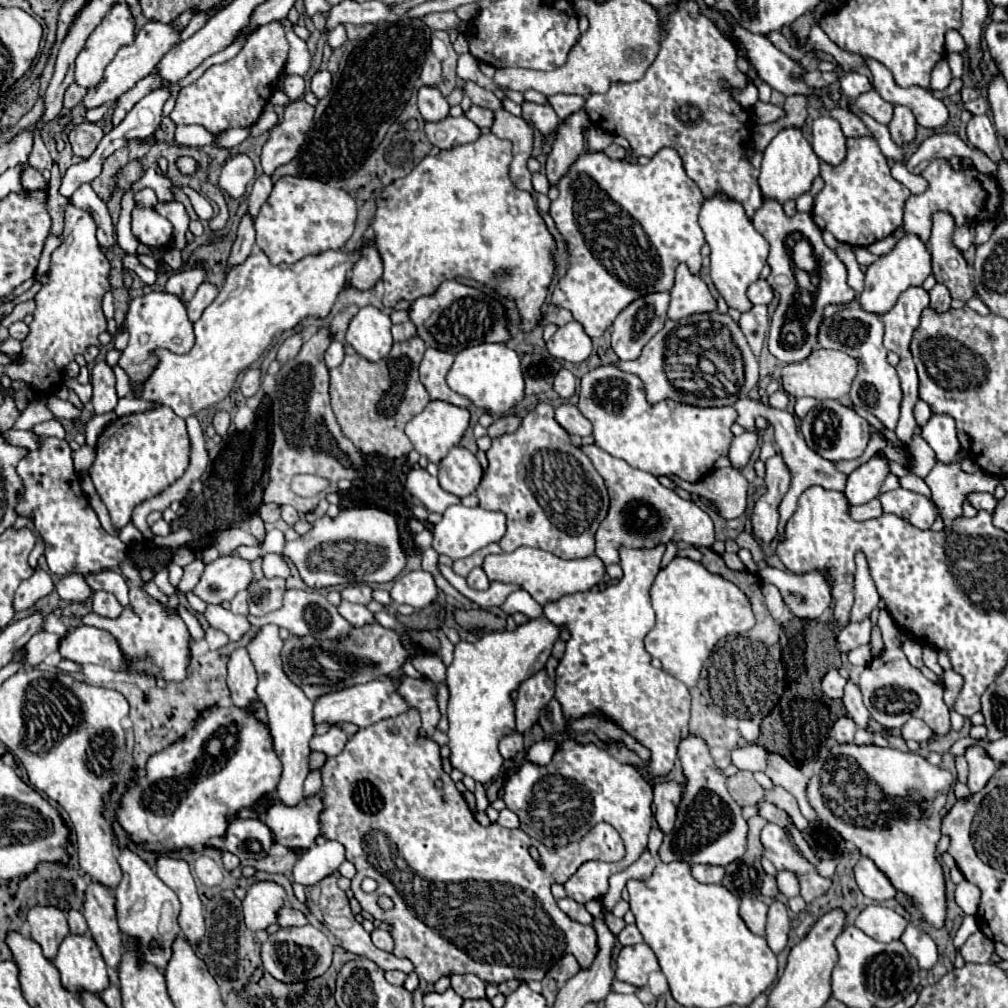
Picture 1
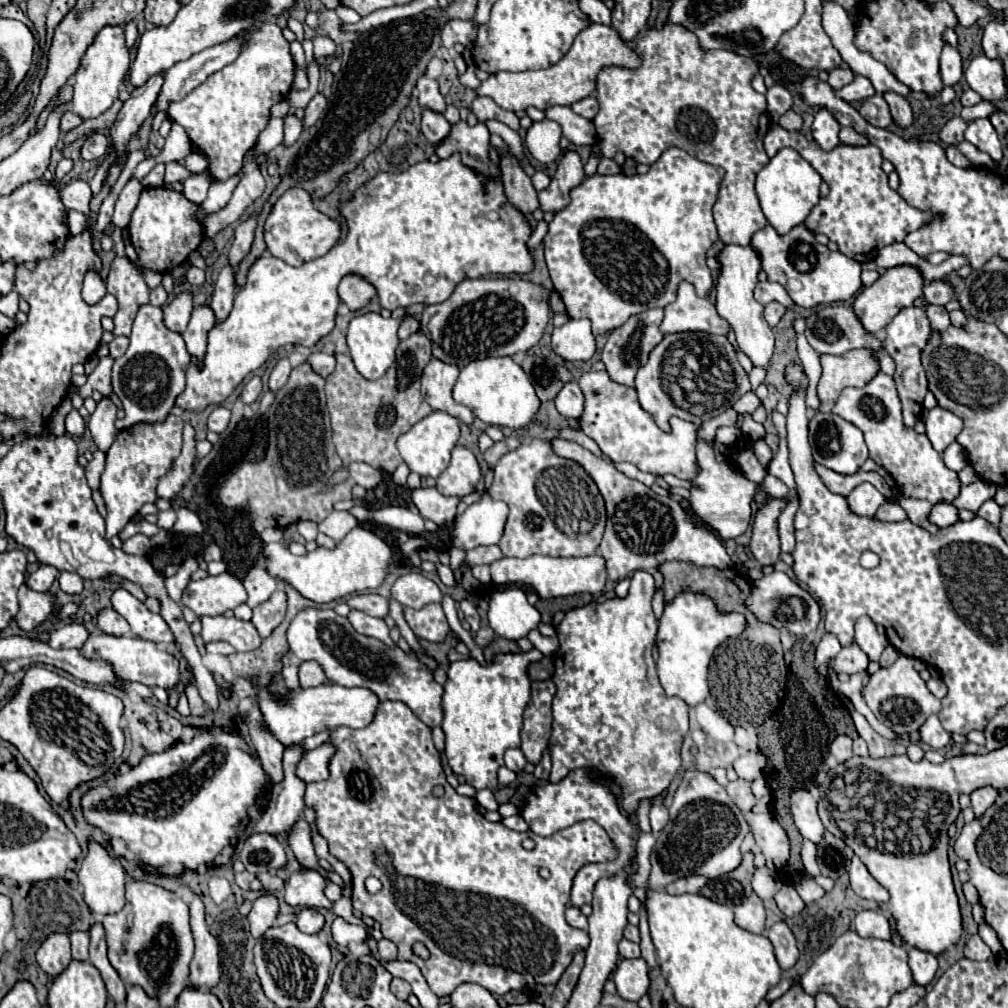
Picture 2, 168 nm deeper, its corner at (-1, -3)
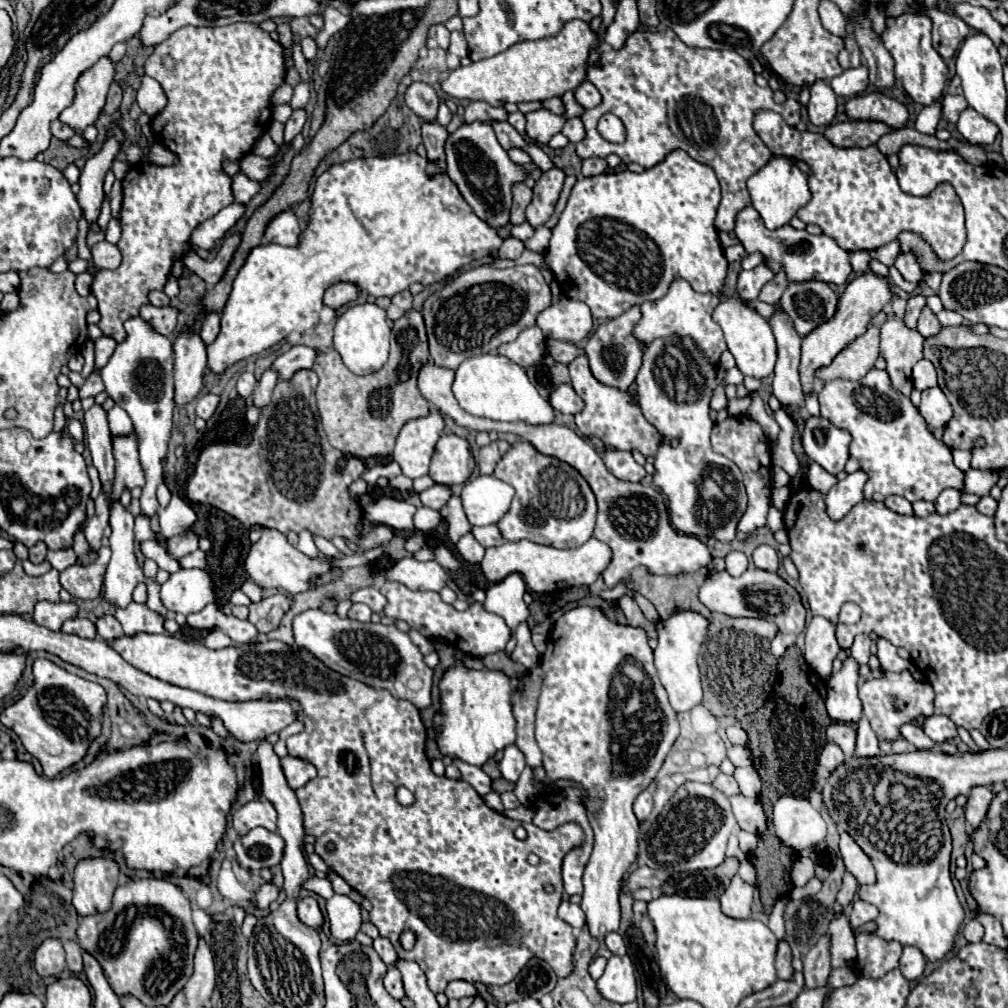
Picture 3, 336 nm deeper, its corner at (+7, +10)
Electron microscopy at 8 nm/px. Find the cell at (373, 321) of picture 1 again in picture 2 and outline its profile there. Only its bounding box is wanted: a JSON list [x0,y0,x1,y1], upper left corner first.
[346,312,400,380]

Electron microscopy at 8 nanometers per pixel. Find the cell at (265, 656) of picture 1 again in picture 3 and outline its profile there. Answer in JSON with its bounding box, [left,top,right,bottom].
[234,801,278,835]

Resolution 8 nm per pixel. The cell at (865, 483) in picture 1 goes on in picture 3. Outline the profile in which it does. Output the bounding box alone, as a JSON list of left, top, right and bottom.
[826,471,868,521]

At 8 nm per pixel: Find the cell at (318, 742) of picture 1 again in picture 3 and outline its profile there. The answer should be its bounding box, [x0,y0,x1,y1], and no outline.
[282,757,316,789]

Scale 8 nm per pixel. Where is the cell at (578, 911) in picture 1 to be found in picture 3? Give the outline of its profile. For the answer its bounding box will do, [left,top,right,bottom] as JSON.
[558,901,584,927]

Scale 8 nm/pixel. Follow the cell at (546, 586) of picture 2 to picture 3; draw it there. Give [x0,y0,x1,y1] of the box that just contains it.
[480,537,612,593]

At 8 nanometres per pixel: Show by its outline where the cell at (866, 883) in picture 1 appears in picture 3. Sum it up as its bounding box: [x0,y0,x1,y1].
[840,831,876,885]

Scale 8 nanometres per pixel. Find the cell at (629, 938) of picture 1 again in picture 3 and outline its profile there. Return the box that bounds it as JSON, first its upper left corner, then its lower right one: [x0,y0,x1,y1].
[604,933,626,955]

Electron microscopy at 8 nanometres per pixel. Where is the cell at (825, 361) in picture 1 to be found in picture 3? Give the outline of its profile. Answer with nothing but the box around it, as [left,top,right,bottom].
[816,311,886,381]

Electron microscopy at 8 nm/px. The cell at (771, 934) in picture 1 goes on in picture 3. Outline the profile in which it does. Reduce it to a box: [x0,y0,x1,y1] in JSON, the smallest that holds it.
[776,941,794,981]

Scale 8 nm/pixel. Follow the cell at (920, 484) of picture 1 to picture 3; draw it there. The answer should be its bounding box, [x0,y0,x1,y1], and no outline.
[964,469,998,495]

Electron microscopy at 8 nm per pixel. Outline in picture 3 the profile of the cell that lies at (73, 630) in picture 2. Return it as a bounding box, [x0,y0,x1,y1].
[62,617,96,639]

